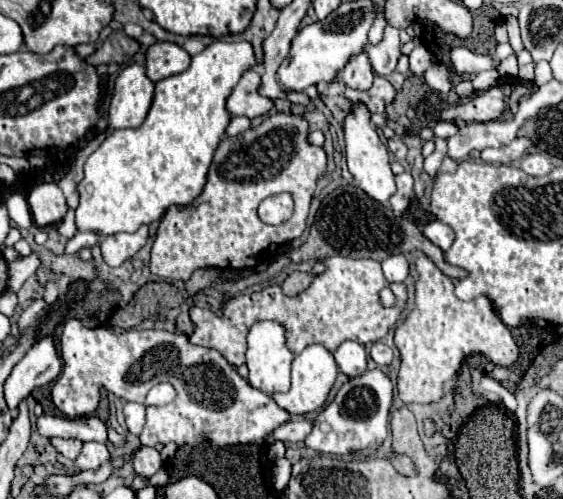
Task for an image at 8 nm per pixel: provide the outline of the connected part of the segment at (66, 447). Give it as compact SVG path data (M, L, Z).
M58 437L50 439L50 443L52 443L54 449L56 449L58 453L62 453L66 459L76 459L83 446L83 443L78 439L63 439Z

